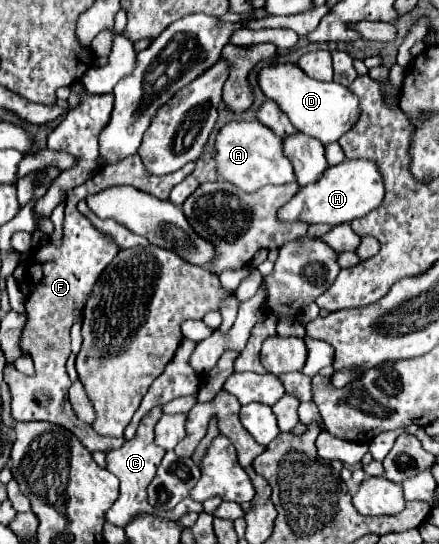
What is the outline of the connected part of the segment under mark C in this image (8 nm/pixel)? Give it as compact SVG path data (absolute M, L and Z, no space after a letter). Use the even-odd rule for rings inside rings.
M160 405L154 407L154 409L150 409L150 411L142 417L134 439L126 441L120 449L114 449L114 451L106 453L106 469L120 479L120 497L116 499L116 503L114 503L114 505L108 509L108 513L106 513L106 521L112 523L112 525L124 527L124 525L126 525L132 517L136 517L138 513L158 515L165 519L180 519L182 515L186 515L186 513L190 513L190 511L196 511L198 514L202 513L202 505L194 501L191 497L183 499L174 509L165 512L152 509L150 503L146 501L146 487L148 487L150 481L154 479L156 469L158 469L158 465L160 465L160 461L162 461L162 457L164 457L164 453L166 453L162 447L158 447L158 445L154 443L154 425L158 423L160 417L162 417L162 407L160 407Z

